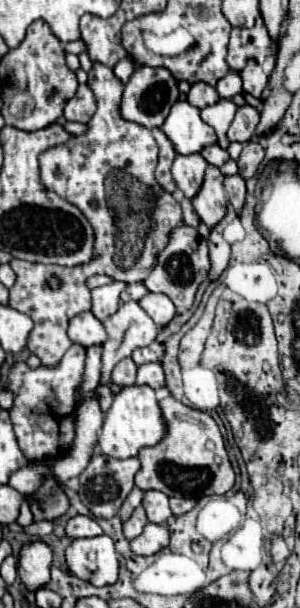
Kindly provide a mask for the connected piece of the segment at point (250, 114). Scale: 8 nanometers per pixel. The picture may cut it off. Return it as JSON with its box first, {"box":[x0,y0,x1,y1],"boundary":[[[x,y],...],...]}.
{"box":[228,106,260,142],"boundary":[[[242,106],[238,108],[230,130],[228,130],[228,140],[230,142],[248,142],[256,134],[256,126],[260,122],[260,114],[252,106]]]}

